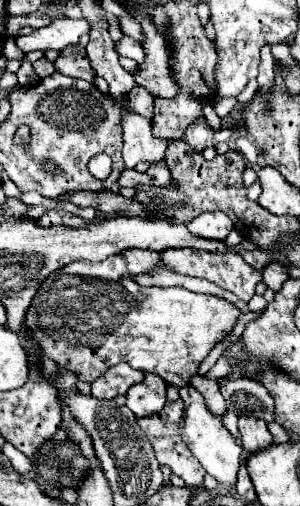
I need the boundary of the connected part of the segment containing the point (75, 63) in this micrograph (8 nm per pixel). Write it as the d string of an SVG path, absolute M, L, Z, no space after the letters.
M67 46L61 50L61 56L55 60L55 68L71 78L81 78L87 82L95 82L95 70L91 68L91 62L87 58L87 52L83 46Z

